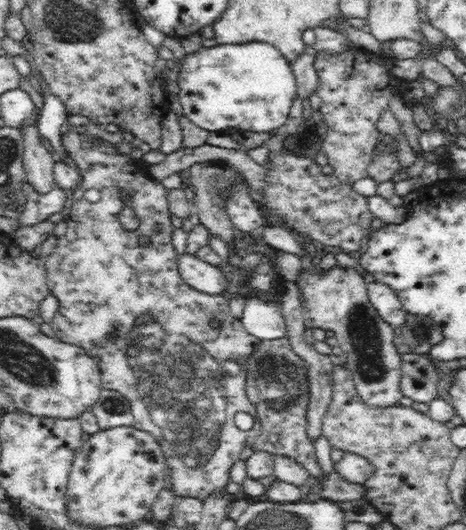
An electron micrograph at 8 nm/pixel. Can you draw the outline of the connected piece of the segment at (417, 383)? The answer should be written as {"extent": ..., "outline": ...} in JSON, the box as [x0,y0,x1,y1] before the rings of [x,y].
{"extent":[401,353,438,403],"outline":[[[405,353],[401,354],[401,360],[401,393],[420,403],[430,403],[438,398],[438,371],[430,358],[424,354]]]}

